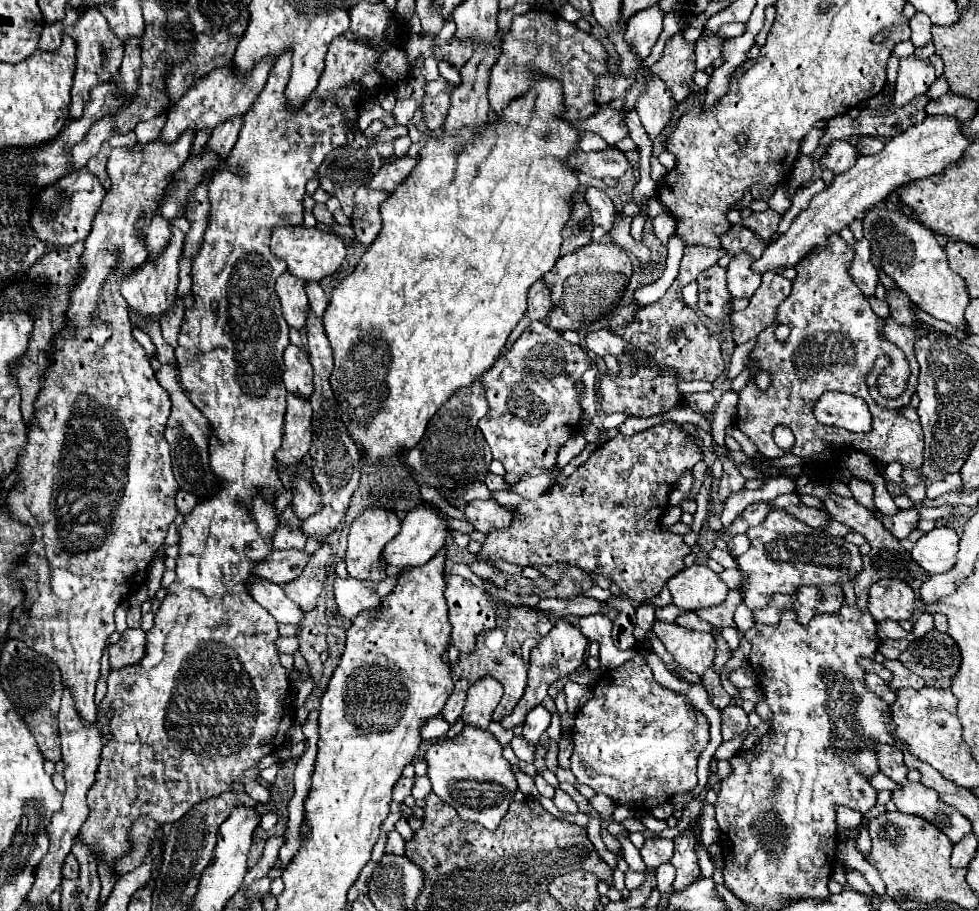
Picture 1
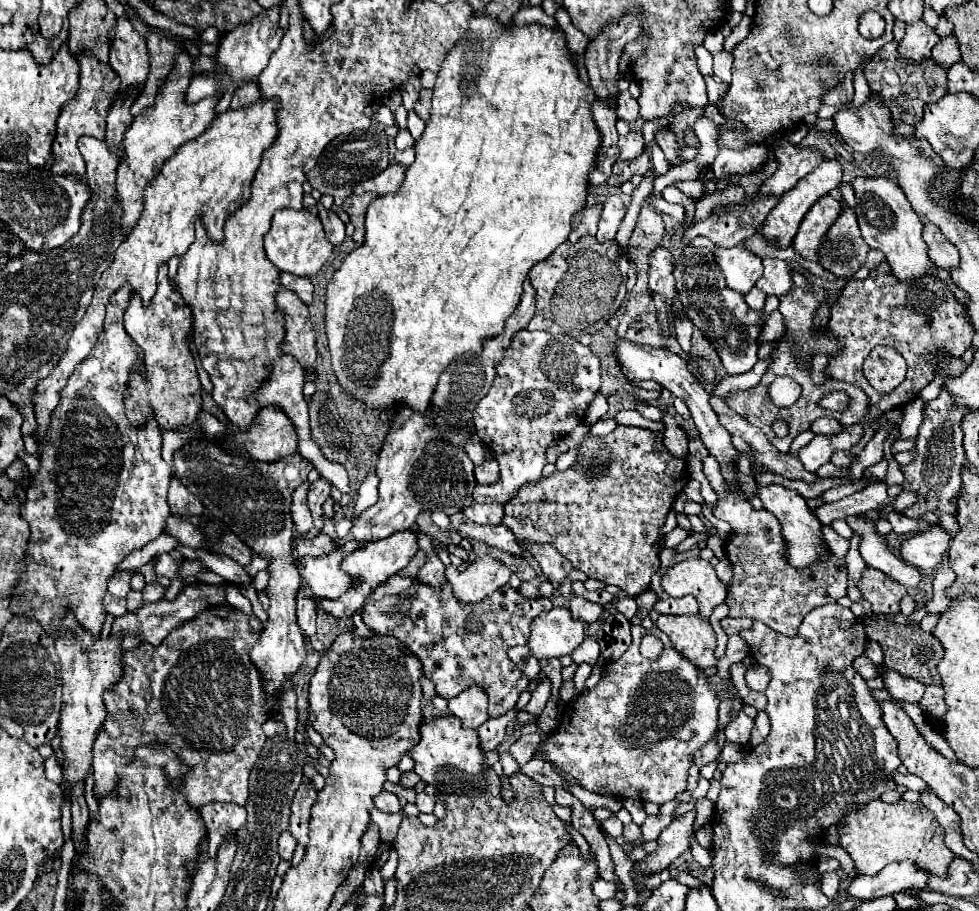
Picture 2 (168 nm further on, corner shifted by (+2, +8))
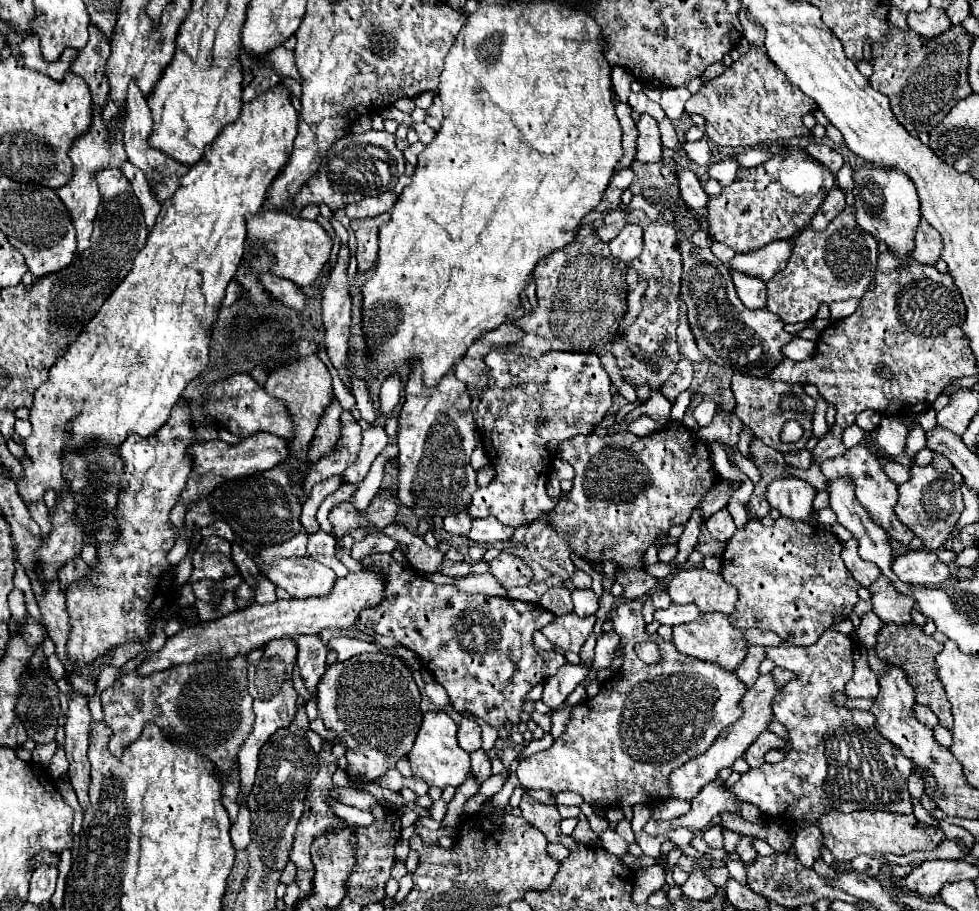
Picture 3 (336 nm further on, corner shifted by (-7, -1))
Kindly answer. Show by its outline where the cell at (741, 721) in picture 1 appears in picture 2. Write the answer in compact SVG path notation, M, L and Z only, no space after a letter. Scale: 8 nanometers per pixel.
M740 713L726 729L726 739L732 741L732 743L738 743L738 745L746 745L748 739L750 739L750 731L754 727L754 719L750 719L746 713Z

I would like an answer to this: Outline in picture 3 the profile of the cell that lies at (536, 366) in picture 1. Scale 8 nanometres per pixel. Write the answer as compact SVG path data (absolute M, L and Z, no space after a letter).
M493 350L485 356L487 366L491 366L491 382L489 390L483 394L475 422L481 432L483 448L487 450L489 462L495 470L495 478L487 488L479 488L473 494L473 502L469 506L471 518L495 516L499 522L507 526L521 526L539 518L541 514L553 510L555 500L547 496L547 480L551 472L551 462L557 456L561 442L577 436L591 434L593 428L607 416L613 396L611 396L611 380L595 352L547 352L539 358L523 356L511 350Z

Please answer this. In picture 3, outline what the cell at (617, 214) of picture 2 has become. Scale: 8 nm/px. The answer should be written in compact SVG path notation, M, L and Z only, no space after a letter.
M625 224L619 236L609 242L613 256L619 258L621 262L631 262L633 258L637 258L641 254L641 246L643 246L643 230L637 224Z

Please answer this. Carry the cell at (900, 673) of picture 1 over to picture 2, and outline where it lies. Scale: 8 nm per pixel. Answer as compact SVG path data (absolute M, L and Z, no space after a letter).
M888 669L884 673L884 685L888 689L888 693L898 699L898 701L906 701L906 703L912 703L912 705L918 705L920 703L920 697L924 695L924 685L916 679L910 679L910 677L904 677L892 669Z

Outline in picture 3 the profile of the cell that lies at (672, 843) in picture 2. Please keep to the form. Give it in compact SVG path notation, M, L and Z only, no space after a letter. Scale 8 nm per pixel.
M715 780L691 800L691 810L685 816L679 816L669 822L649 820L645 824L645 832L649 836L661 836L667 832L667 828L689 828L691 832L701 832L711 824L713 816L721 812L737 812L741 818L753 818L753 822L759 822L761 818L755 806L737 806L737 802L733 802L733 796L727 792L723 782Z

